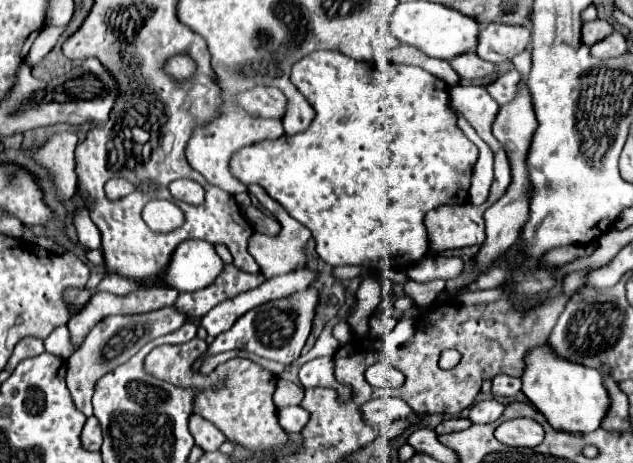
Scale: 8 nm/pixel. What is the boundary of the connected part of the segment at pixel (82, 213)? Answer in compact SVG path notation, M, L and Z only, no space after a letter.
M73 196L75 204L77 204L77 214L75 214L75 226L77 226L77 234L79 234L79 242L83 246L87 246L89 250L93 248L101 248L101 234L99 228L91 222L89 218L89 210L85 206L85 202L79 196Z

